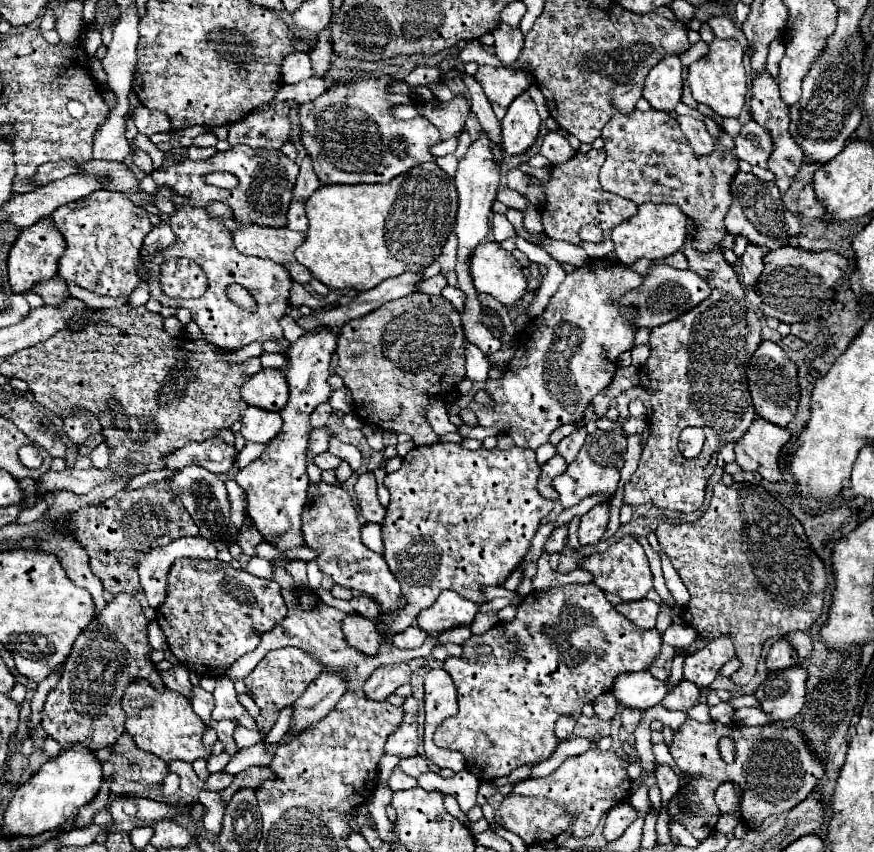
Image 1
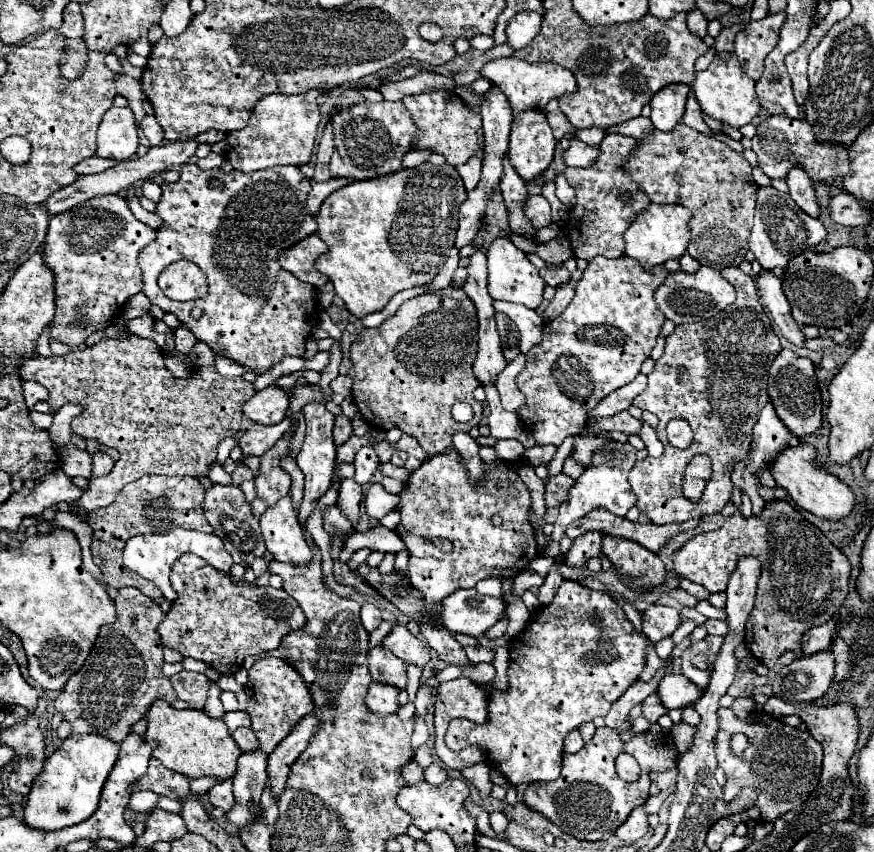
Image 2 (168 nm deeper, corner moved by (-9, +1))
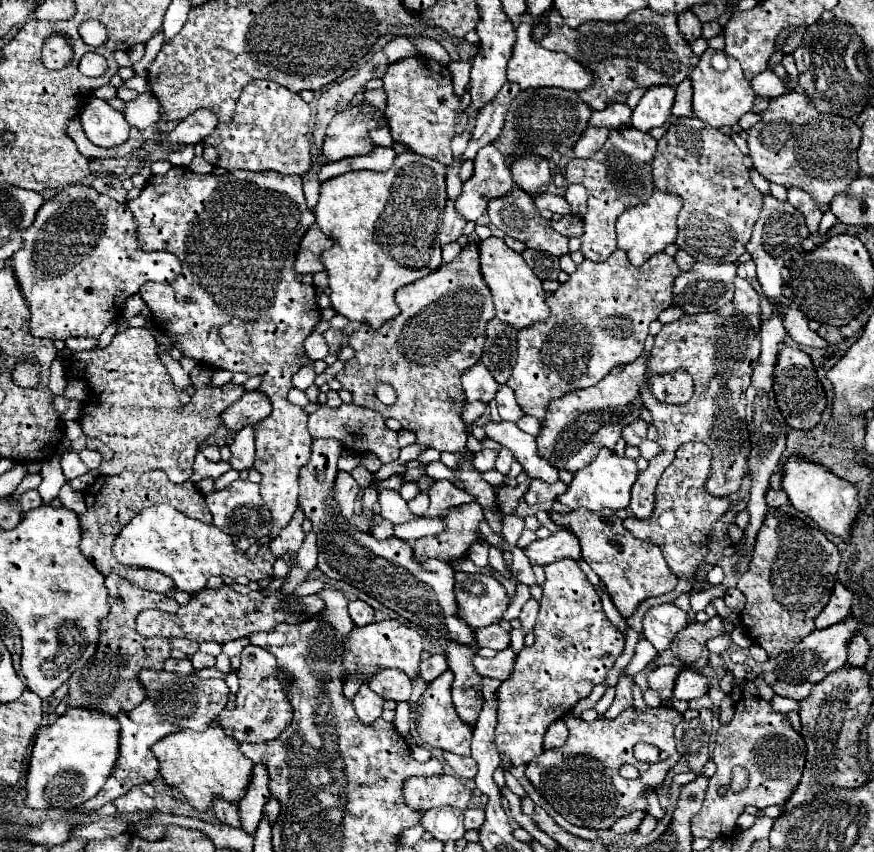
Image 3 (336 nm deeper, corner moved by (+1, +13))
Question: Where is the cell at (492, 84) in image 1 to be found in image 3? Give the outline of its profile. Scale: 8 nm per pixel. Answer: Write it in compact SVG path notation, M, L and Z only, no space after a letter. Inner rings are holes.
M525 12L521 16L521 24L517 28L517 40L513 46L513 56L509 60L507 66L507 80L513 84L519 84L521 90L527 88L567 88L567 90L583 90L587 86L591 86L591 76L585 68L581 68L573 58L559 54L559 52L551 52L541 48L537 42L531 40L531 14Z

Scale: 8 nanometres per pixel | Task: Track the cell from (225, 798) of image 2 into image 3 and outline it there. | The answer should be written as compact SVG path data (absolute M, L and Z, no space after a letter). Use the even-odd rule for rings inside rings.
M221 796L213 798L213 810L219 818L219 822L223 824L231 824L231 826L239 826L239 816L237 816L237 804L223 800Z

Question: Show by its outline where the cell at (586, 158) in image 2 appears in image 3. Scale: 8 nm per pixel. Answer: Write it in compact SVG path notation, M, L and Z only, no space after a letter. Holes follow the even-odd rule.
M587 126L581 134L581 138L577 140L577 144L573 146L573 154L577 158L589 158L593 152L597 152L605 140L609 136L609 130L607 128L591 128Z

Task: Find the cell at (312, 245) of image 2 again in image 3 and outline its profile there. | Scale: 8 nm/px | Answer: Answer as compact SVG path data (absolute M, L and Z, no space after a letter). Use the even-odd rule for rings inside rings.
M313 224L305 236L301 238L297 256L295 256L295 272L299 274L315 274L319 270L323 270L323 264L319 260L319 254L325 248L331 248L333 240L327 238L317 224Z

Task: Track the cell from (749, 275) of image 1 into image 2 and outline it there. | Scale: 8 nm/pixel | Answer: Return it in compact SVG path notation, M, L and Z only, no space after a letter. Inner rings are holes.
M763 270L757 278L755 278L757 286L759 286L759 292L761 292L761 300L763 300L763 306L769 310L771 318L775 320L775 324L779 326L781 334L795 346L803 346L805 342L805 336L803 336L803 330L801 330L801 324L797 324L791 316L791 306L781 290L781 280Z

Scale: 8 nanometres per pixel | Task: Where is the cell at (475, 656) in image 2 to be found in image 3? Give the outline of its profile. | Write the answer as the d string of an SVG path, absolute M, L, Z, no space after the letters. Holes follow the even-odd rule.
M493 624L489 628L477 628L477 630L473 630L473 634L475 634L477 648L487 646L493 650L503 650L509 646L509 634L499 624Z

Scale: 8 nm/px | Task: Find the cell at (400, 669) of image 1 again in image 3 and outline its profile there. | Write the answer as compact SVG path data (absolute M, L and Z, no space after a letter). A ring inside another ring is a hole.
M363 682L361 688L359 688L359 692L353 698L353 708L355 708L355 712L357 712L357 716L359 716L359 720L363 724L371 724L373 720L377 720L381 716L383 702L385 700L379 694L375 694L369 688L367 682Z

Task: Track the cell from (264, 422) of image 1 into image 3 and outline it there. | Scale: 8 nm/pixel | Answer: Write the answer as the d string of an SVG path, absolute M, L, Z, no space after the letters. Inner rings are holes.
M245 426L245 428L231 434L231 444L229 444L231 460L229 460L229 464L233 470L241 472L253 464L255 432L257 432L257 426Z

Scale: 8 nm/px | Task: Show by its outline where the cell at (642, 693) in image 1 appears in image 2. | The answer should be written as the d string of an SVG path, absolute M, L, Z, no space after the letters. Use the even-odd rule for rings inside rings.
M667 674L659 688L657 694L661 696L663 704L671 710L671 708L687 708L693 706L695 700L699 700L699 696L703 696L703 690L699 686L695 686L689 678L685 676L677 676L677 674Z

